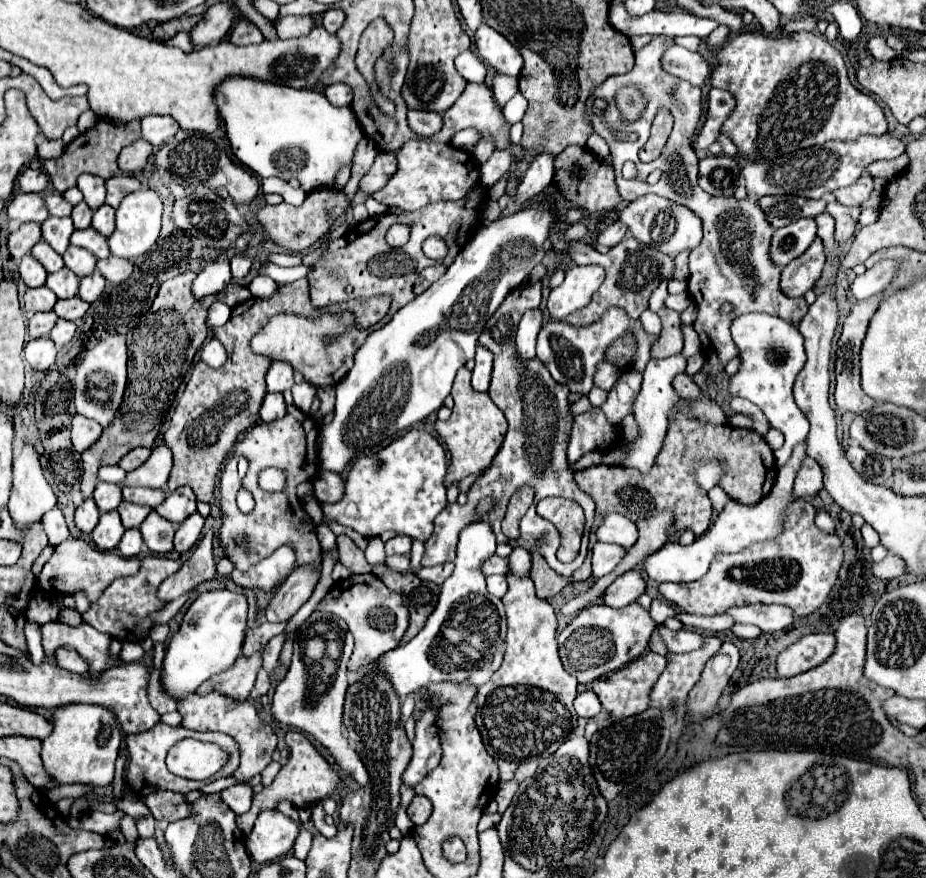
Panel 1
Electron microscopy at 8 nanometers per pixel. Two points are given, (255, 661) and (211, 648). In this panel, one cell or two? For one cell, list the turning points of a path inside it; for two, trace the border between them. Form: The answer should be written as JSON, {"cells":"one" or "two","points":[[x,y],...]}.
{"cells":"two","points":[[196,693],[197,688],[200,688],[202,683],[232,668],[237,658],[242,655]]}

